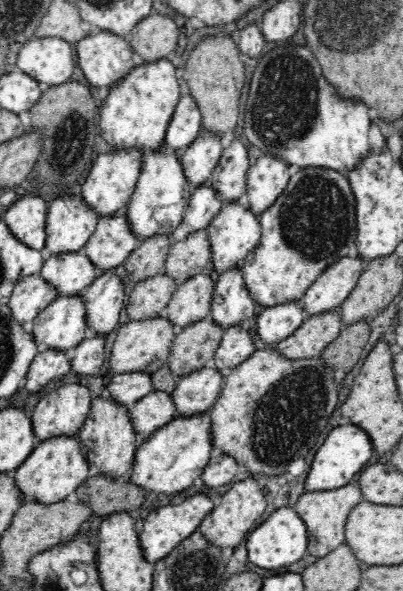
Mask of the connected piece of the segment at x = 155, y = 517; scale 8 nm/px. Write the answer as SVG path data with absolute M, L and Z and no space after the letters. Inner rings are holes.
M207 490L205 493L189 495L180 504L163 505L151 511L144 519L143 531L139 534L139 540L142 553L145 560L151 564L159 562L161 558L165 558L167 554L171 554L173 548L177 548L185 538L189 538L189 534L199 528L199 525L215 508L211 499L212 492Z

